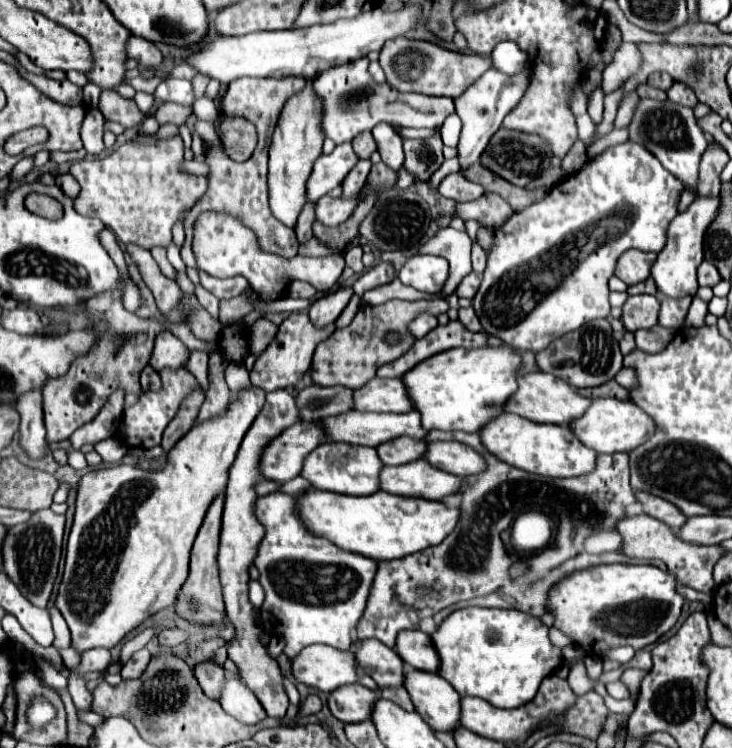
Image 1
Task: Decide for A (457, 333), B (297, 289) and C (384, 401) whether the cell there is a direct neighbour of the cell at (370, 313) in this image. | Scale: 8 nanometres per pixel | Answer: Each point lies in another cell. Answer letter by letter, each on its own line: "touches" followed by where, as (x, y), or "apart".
A: touches (393, 360)
B: apart
C: touches (365, 384)

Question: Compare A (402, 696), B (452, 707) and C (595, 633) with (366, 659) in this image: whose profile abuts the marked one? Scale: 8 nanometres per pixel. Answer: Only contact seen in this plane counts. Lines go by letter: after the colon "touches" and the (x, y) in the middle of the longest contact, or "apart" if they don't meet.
A: touches (392, 687)
B: touches (405, 677)
C: apart

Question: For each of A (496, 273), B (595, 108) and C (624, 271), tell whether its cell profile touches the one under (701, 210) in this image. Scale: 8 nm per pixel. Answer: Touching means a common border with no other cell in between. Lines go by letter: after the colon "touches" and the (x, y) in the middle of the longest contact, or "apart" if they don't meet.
A: touches (667, 233)
B: apart
C: touches (653, 264)

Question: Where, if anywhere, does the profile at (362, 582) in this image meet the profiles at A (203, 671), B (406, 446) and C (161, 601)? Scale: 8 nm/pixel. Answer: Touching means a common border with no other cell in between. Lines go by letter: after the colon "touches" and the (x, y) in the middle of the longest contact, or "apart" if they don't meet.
A: apart
B: apart
C: apart

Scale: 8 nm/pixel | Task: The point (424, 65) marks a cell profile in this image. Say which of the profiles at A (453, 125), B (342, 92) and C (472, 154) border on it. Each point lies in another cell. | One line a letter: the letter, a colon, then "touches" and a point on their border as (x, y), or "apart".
A: apart
B: touches (418, 92)
C: touches (472, 82)

